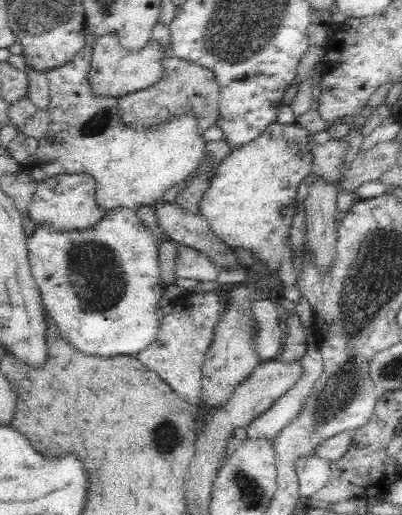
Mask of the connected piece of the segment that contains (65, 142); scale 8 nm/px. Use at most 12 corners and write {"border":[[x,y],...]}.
{"border":[[93,43],[45,72],[53,122],[20,164],[95,178],[101,209],[161,200],[206,153],[193,111],[153,128],[91,90]]}

